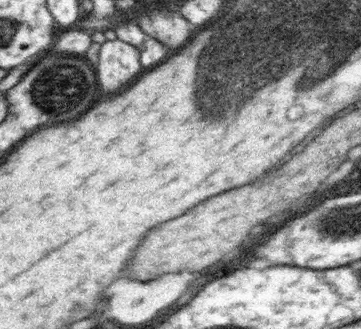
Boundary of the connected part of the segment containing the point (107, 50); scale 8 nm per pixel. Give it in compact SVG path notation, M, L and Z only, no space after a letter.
M111 40L100 44L97 54L97 65L95 74L99 76L99 88L103 94L117 94L125 86L129 86L141 72L139 60L137 60L137 50L135 46L122 42L121 40Z

